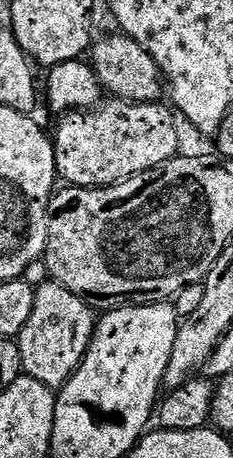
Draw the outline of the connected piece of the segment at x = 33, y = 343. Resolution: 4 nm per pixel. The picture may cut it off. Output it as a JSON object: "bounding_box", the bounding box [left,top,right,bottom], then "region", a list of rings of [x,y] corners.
{"bounding_box":[19,282,94,389],"region":[[[56,282],[40,285],[35,291],[35,310],[31,310],[31,318],[27,318],[19,337],[24,375],[52,389],[64,385],[81,367],[94,327],[94,309],[82,297]]]}

